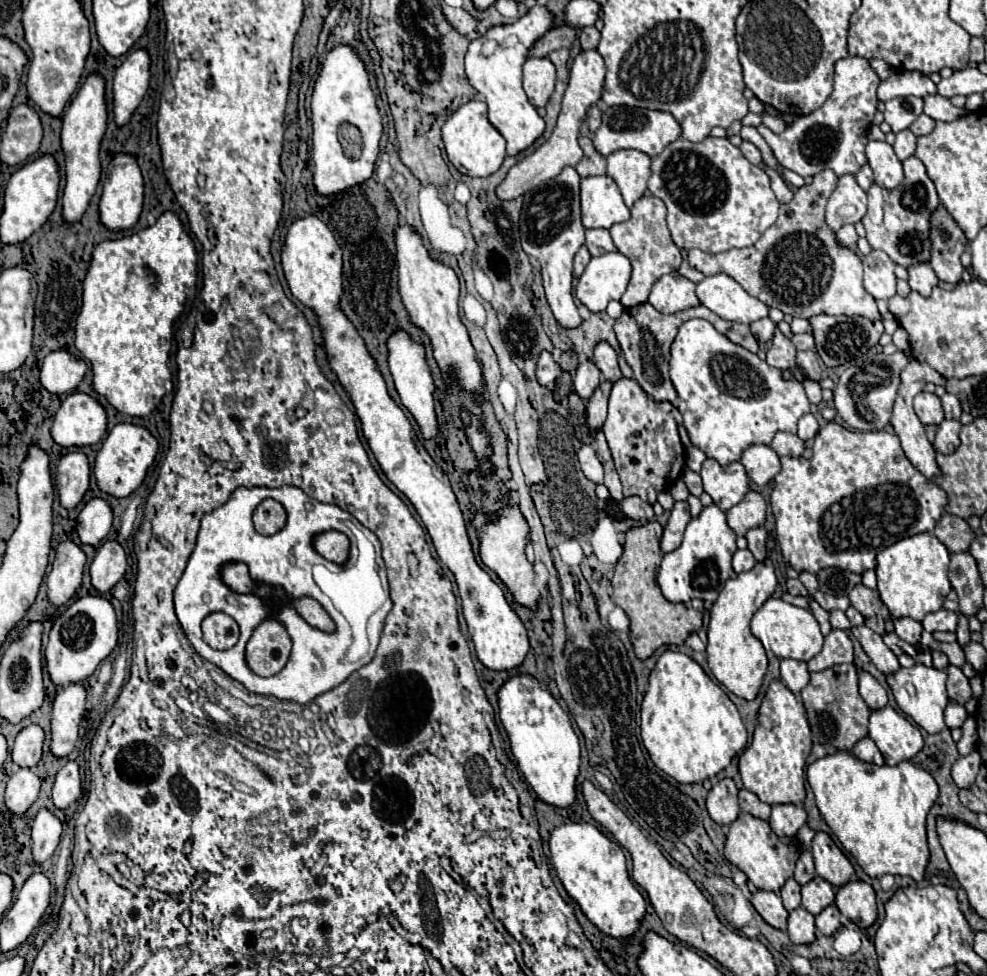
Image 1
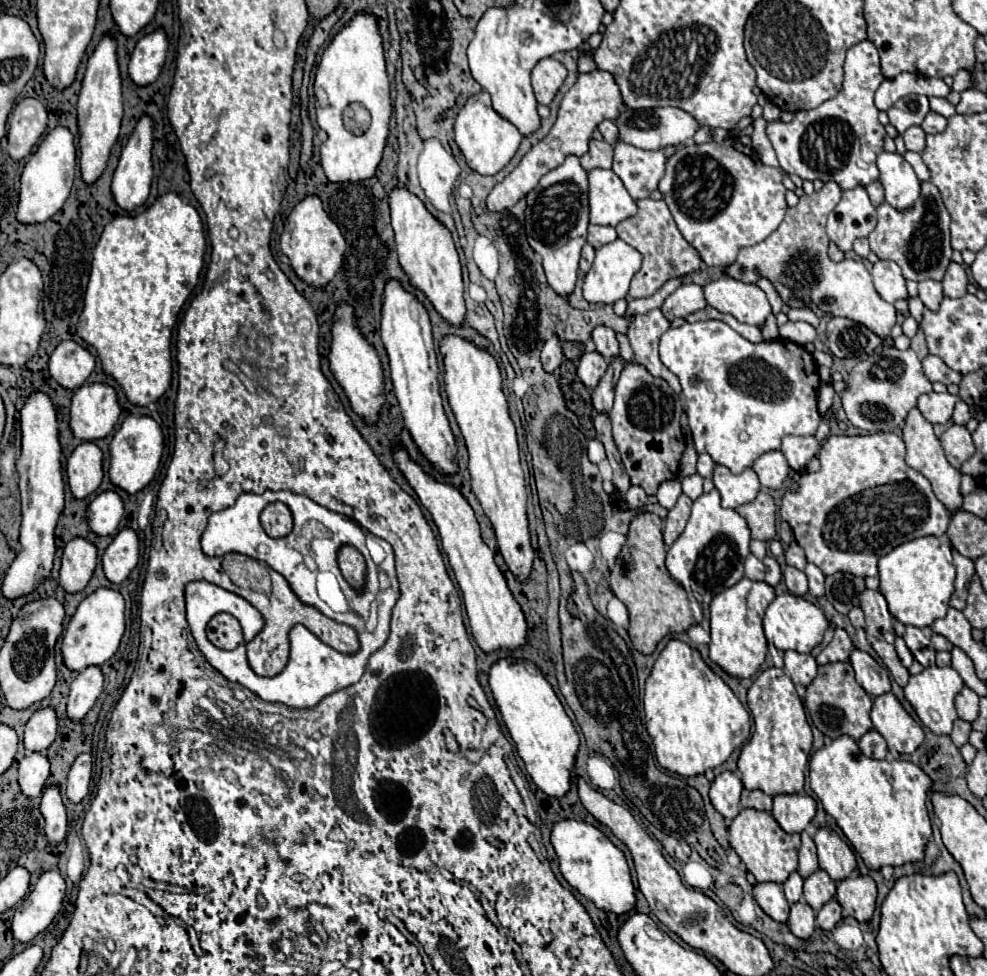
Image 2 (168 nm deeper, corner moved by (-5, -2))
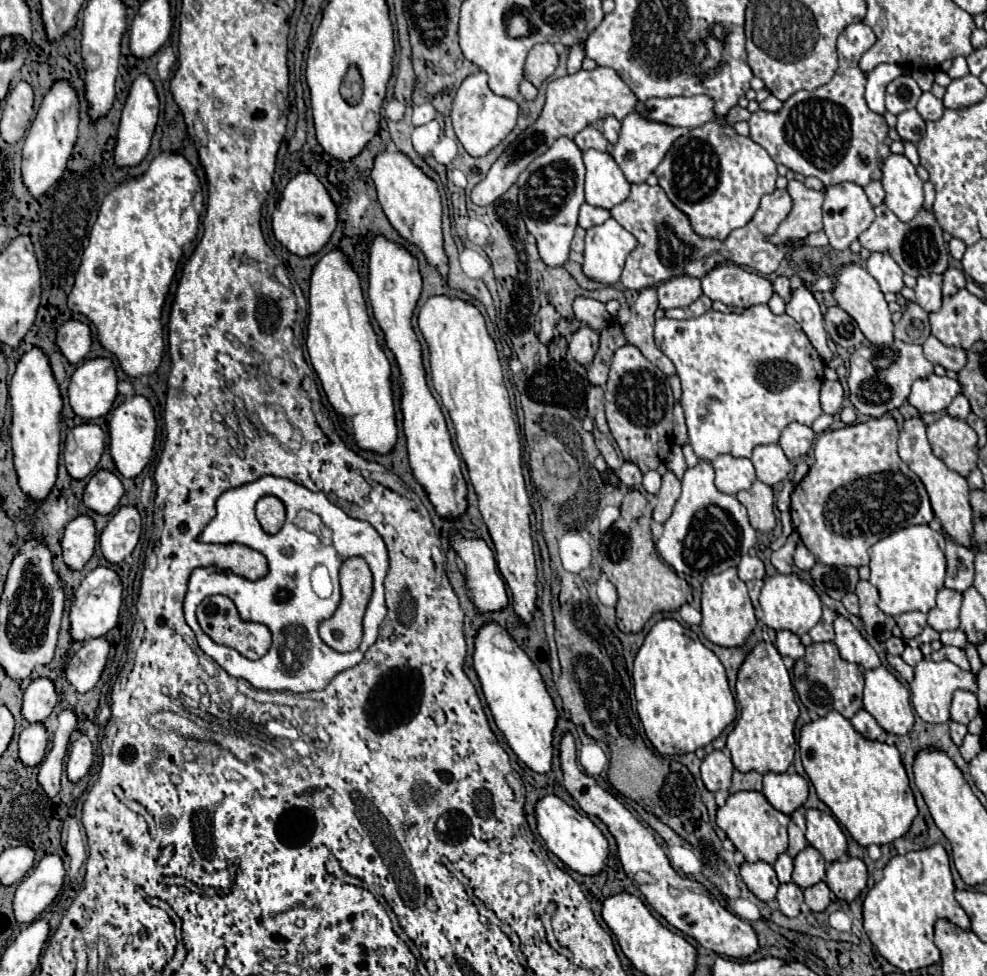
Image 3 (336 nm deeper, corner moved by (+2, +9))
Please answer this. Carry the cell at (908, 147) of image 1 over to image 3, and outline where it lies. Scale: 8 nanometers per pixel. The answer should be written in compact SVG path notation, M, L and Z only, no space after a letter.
M916 109L904 111L898 115L898 123L896 123L896 131L904 141L910 143L918 143L924 135L924 119L918 115Z

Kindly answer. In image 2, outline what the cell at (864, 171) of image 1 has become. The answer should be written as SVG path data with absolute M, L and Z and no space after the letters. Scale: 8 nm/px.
M879 182L869 184L865 190L867 190L867 194L869 194L869 198L871 198L873 206L879 206L879 204L883 204L883 202L885 202L885 196L883 196L883 186L881 186Z

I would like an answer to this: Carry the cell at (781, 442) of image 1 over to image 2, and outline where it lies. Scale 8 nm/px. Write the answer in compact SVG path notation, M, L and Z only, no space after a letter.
M785 436L781 452L795 472L803 472L807 462L819 452L821 444L815 436Z

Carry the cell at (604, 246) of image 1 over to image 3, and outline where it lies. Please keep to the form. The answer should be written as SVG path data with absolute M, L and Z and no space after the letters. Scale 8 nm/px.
M584 203L580 207L580 217L578 217L578 225L584 229L590 229L594 225L602 225L610 219L610 211L600 209L600 207L592 207L588 203Z

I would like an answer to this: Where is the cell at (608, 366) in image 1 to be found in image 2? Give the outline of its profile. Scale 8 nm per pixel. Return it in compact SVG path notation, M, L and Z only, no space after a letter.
M595 326L591 332L591 340L595 342L595 350L603 354L607 360L619 354L619 344L615 338L615 332L607 326Z

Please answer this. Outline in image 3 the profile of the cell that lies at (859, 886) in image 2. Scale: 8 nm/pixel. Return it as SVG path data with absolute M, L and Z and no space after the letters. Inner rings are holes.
M848 857L848 861L834 861L826 869L824 883L840 901L854 901L866 887L868 873L862 859ZM832 883L832 885L830 885Z

